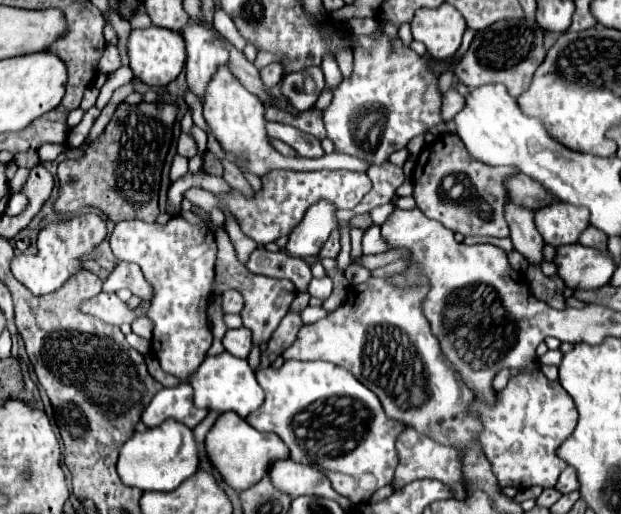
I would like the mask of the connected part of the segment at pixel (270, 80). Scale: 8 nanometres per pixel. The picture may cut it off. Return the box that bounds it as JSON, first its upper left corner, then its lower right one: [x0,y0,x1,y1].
[260,62,284,90]

